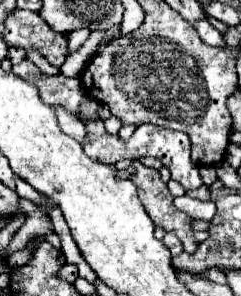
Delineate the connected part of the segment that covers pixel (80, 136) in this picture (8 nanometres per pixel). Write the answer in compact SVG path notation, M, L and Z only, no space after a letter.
M56 107L56 115L58 115L58 121L60 121L62 131L66 131L78 143L84 143L86 141L86 129L82 127L82 121L80 119L70 119L70 115L66 115L66 111L62 111L62 107Z

